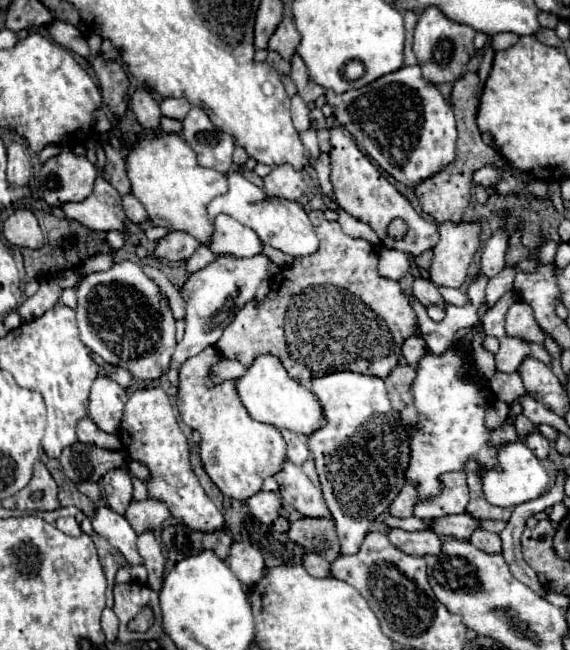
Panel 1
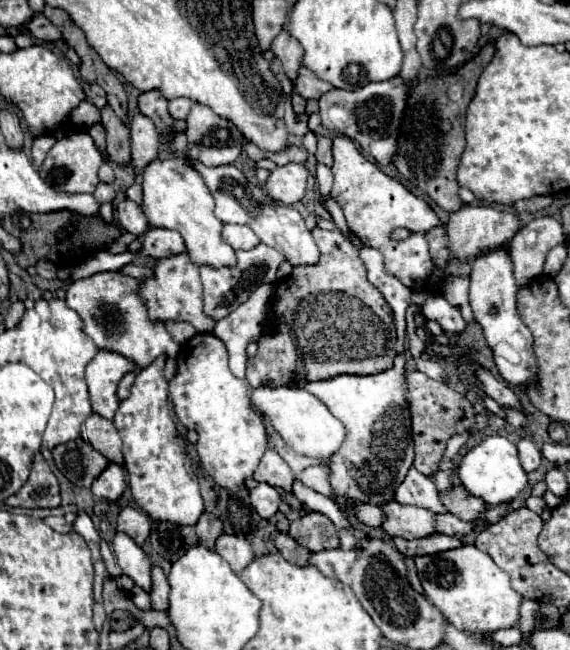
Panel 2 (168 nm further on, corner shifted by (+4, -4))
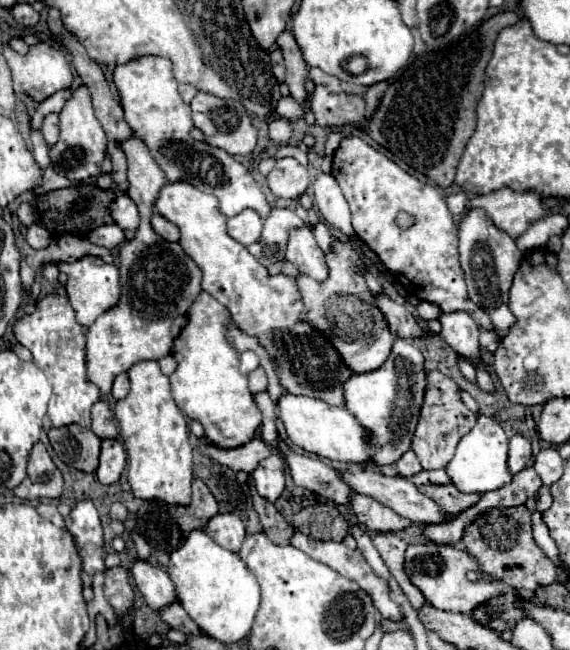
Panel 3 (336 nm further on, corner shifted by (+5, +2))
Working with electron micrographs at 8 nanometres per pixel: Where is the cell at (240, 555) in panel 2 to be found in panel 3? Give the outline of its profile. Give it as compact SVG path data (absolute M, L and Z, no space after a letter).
M236 513L214 515L206 525L206 533L210 533L210 537L214 537L214 541L218 541L218 545L222 545L234 553L240 549L244 537L246 537L244 523Z

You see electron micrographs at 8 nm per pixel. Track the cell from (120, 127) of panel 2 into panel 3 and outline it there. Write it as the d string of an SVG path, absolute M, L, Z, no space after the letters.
M114 141L108 143L108 153L112 157L112 181L114 181L114 185L120 191L126 193L126 189L128 189L128 179L126 179L126 167L128 167L128 163L126 163L126 155L120 149L120 145L114 143Z

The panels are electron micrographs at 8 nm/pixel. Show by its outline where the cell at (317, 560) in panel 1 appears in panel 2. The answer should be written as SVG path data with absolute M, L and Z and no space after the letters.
M277 533L275 535L275 545L279 549L279 553L293 565L299 565L299 567L305 567L309 565L309 551L305 547L301 547L295 539L291 539L289 535L285 533Z

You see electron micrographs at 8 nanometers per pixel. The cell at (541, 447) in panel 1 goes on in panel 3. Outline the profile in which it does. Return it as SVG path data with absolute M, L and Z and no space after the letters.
M514 435L508 443L508 471L516 475L526 467L526 461L532 457L532 445L526 437Z

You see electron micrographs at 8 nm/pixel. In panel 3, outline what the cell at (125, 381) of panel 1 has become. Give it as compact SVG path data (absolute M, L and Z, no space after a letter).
M120 373L116 379L114 379L114 385L112 385L112 399L114 401L120 401L128 395L130 391L130 381L128 381L128 375L126 373Z

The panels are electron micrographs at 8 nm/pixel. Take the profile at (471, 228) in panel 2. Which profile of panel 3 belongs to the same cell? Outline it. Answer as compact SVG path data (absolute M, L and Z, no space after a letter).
M502 187L488 195L470 199L466 207L470 209L470 205L478 205L480 209L486 209L486 215L494 221L494 225L510 233L510 237L514 239L518 239L528 229L528 223L532 225L548 215L542 195L530 189L514 191L510 187Z

